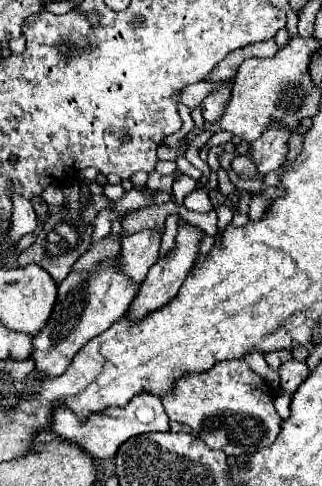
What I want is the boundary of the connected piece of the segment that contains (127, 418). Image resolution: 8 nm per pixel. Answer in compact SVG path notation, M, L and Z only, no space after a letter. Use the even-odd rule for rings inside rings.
M141 392L135 398L129 400L127 406L111 406L105 412L97 412L81 420L75 412L71 412L67 406L57 404L51 410L51 432L59 434L61 438L79 444L85 452L89 452L93 458L109 460L115 456L117 448L131 436L139 436L145 432L165 432L169 430L169 418L161 406L159 396L153 392Z

